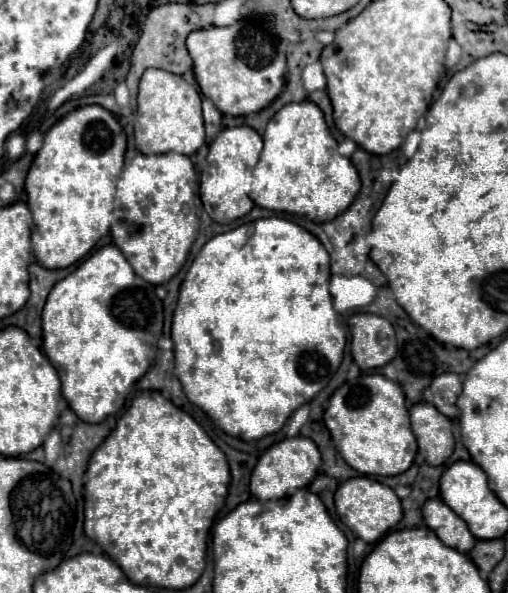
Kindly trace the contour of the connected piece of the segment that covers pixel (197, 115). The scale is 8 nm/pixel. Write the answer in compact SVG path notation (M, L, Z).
M148 68L140 80L138 108L134 116L136 148L142 154L194 154L206 140L200 102L202 100L198 90L192 84L188 84L182 76L158 68Z

